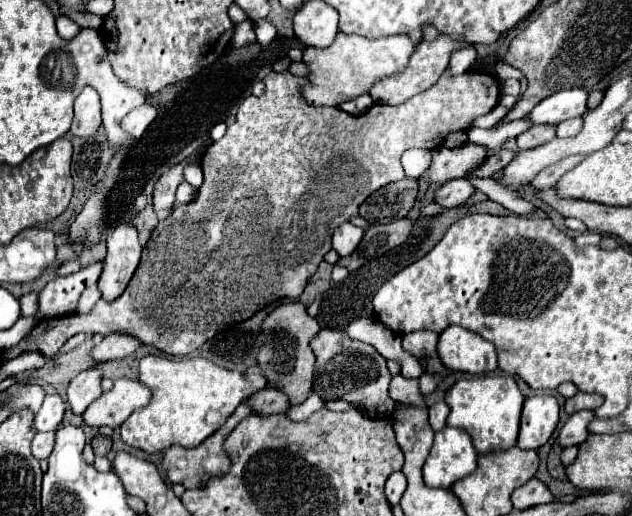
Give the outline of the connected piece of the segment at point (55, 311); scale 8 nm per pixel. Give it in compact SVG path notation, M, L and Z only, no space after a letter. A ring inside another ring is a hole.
M92 262L90 266L84 266L76 274L50 280L40 292L40 308L34 320L74 314L80 294L98 282L100 272L102 272L102 262Z

